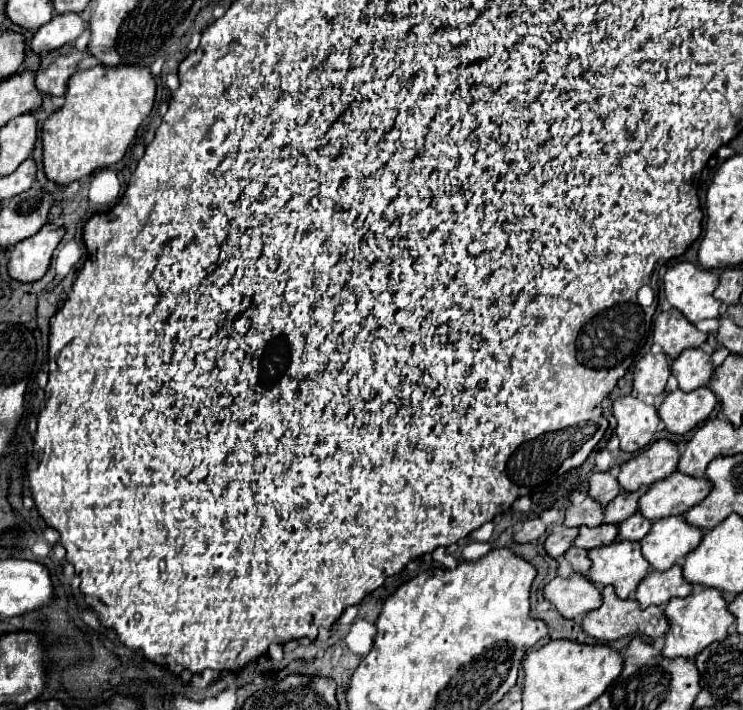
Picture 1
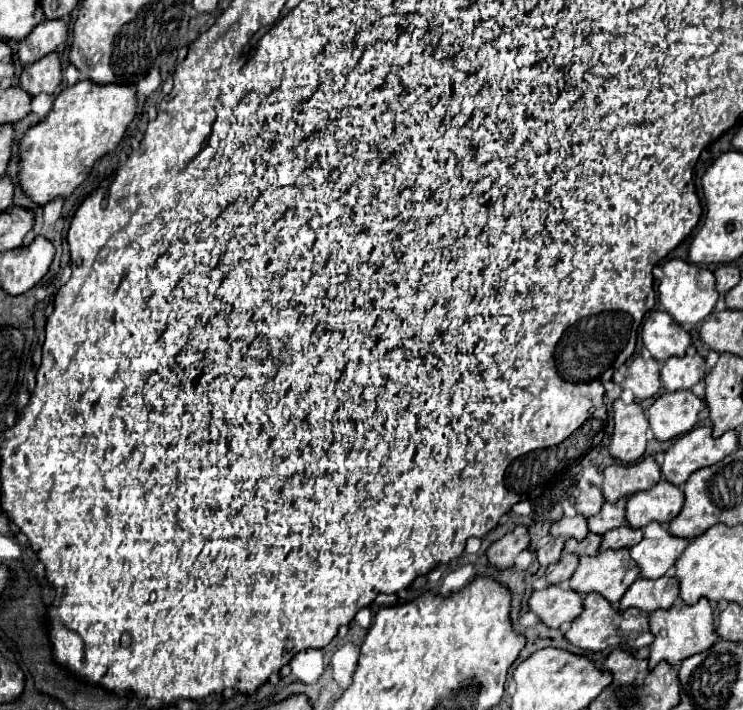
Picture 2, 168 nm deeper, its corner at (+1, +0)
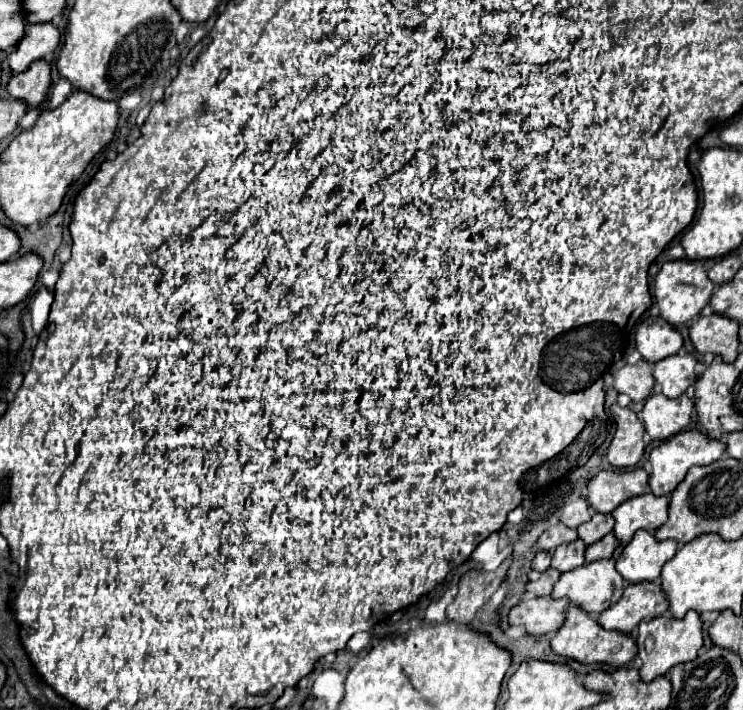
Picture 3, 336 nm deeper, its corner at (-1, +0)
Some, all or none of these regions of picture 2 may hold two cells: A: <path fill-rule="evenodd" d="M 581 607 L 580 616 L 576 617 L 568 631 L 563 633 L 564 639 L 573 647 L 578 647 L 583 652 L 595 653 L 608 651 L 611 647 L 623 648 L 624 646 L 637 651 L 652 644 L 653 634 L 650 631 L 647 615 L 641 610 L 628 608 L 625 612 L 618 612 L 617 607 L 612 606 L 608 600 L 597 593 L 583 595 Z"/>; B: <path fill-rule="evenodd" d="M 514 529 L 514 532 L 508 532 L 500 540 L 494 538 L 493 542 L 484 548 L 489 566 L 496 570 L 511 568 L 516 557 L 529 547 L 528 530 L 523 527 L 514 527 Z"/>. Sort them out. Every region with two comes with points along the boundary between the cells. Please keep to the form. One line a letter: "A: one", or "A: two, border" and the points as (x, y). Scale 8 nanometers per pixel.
A: one
B: one

